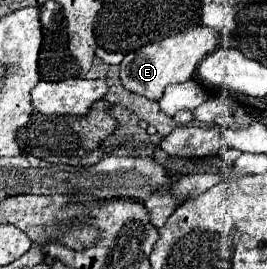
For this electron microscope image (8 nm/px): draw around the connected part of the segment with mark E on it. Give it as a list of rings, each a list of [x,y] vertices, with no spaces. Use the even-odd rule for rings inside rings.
[[[192,26],[182,34],[174,34],[166,40],[160,42],[152,42],[136,52],[130,52],[124,56],[124,60],[120,62],[120,82],[126,90],[134,92],[134,94],[142,94],[148,100],[158,102],[164,94],[164,88],[168,84],[176,84],[176,82],[186,82],[192,78],[196,66],[200,64],[200,60],[214,52],[218,42],[220,42],[220,34],[206,28],[206,26]]]

